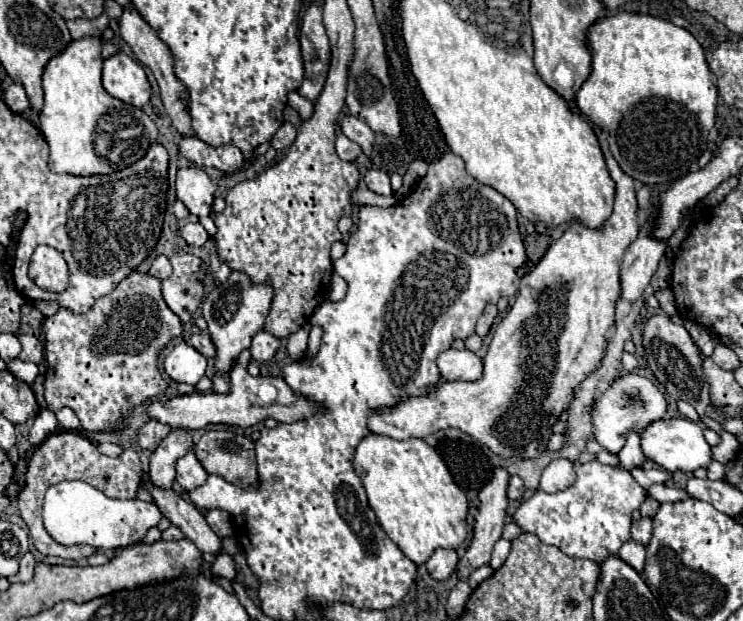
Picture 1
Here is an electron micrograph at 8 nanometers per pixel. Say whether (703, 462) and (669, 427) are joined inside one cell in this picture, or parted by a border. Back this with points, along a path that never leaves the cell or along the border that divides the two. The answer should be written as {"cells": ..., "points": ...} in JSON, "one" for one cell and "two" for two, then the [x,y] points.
{"cells":"one","points":[[678,430]]}

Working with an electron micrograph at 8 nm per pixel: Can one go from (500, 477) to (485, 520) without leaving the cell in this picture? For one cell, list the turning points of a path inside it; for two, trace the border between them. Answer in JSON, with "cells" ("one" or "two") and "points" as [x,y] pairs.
{"cells":"one","points":[[492,508]]}

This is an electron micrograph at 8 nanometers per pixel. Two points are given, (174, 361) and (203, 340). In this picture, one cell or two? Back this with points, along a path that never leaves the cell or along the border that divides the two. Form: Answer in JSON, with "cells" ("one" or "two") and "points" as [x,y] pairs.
{"cells":"two","points":[[185,341],[189,346],[192,346],[193,348],[195,348],[195,350],[198,350],[201,354],[203,354],[203,356],[206,356],[210,361]]}

